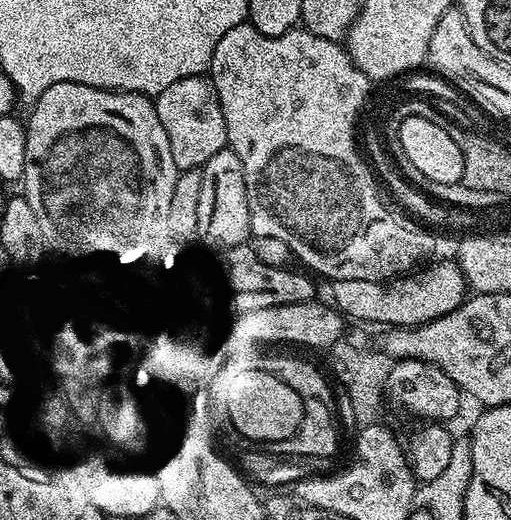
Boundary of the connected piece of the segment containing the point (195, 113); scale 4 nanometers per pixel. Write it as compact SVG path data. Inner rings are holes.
M195 74L182 80L174 80L170 88L155 95L158 120L166 128L166 140L170 140L170 156L174 156L177 171L199 170L206 160L228 146L226 120L222 116L222 104L211 77Z

